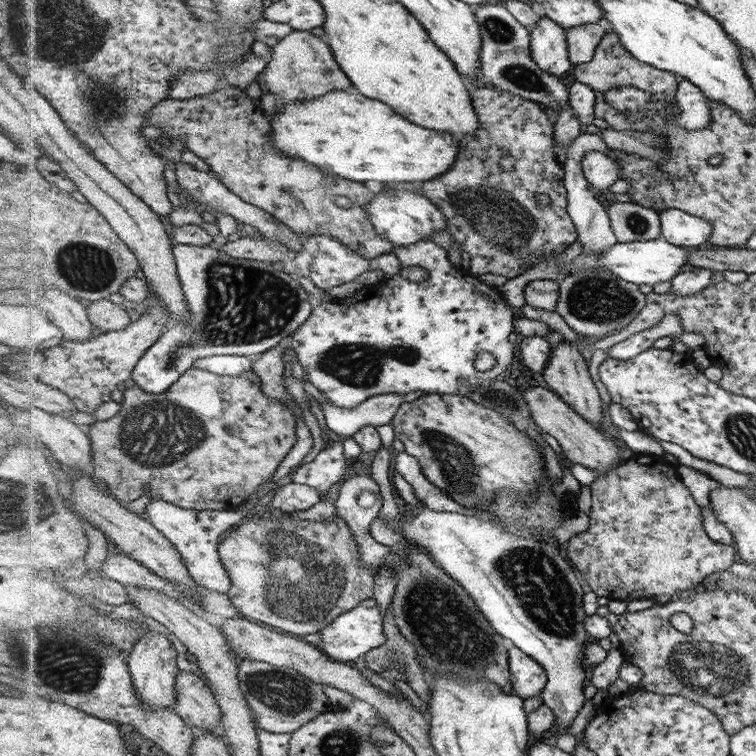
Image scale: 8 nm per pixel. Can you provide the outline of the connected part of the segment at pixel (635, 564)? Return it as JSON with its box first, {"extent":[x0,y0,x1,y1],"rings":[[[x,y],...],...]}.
{"extent":[568,454,735,604],"rings":[[[642,454],[631,456],[628,460],[619,463],[609,473],[598,475],[598,478],[590,484],[592,510],[590,511],[590,527],[580,534],[576,534],[568,540],[568,557],[570,561],[578,568],[582,574],[584,582],[588,588],[595,592],[598,597],[607,598],[609,601],[617,600],[628,604],[629,601],[637,599],[674,599],[683,595],[688,595],[695,590],[696,586],[702,584],[710,574],[719,571],[727,571],[735,562],[735,550],[732,546],[724,543],[718,543],[709,538],[708,532],[704,527],[704,515],[701,506],[693,497],[692,491],[682,482],[681,477],[677,474],[678,466],[671,464],[664,456]]]}

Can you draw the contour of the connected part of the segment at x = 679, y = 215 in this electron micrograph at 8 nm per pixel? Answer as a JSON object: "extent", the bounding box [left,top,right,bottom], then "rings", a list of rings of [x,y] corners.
{"extent":[658,209,713,249],"rings":[[[664,209],[658,213],[661,222],[660,238],[666,239],[666,242],[695,249],[712,236],[713,226],[709,219],[700,215],[678,209]]]}

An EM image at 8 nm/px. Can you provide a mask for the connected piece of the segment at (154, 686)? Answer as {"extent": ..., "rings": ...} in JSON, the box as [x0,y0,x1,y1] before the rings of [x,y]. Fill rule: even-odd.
{"extent":[130,631,180,709],"rings":[[[152,631],[142,642],[136,644],[130,657],[130,670],[134,676],[134,689],[141,696],[143,705],[147,707],[162,707],[174,709],[177,700],[177,684],[178,676],[180,676],[180,668],[178,668],[178,648],[174,646],[174,642],[162,632]]]}

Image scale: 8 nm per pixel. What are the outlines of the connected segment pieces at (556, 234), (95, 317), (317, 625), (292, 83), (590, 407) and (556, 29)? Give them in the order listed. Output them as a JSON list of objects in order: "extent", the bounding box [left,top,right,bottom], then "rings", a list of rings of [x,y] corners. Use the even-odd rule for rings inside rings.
[{"extent":[418,87,576,278],"rings":[[[474,87],[470,99],[481,120],[478,134],[458,138],[462,149],[450,174],[441,174],[418,185],[448,218],[447,231],[452,240],[460,244],[460,250],[470,254],[470,272],[476,276],[497,274],[516,278],[522,273],[525,258],[535,260],[539,254],[562,253],[576,240],[575,223],[571,215],[566,214],[564,170],[552,152],[552,124],[536,102],[497,88]],[[536,194],[547,195],[551,203],[539,205]]]},{"extent":[88,298,132,333],"rings":[[[108,298],[89,302],[88,308],[91,321],[99,333],[126,330],[132,323],[123,305],[114,304]]]},{"extent":[221,514,374,636],"rings":[[[338,514],[331,520],[320,521],[274,516],[253,518],[221,543],[221,556],[233,579],[229,596],[242,614],[291,636],[318,633],[334,618],[349,613],[374,596],[374,571],[364,566],[358,545]]]},{"extent":[266,30,354,104],"rings":[[[294,30],[272,47],[272,60],[266,70],[268,91],[278,99],[278,104],[296,104],[332,90],[354,90],[352,80],[333,56],[332,47],[309,31]]]},{"extent":[542,339,602,424],"rings":[[[564,339],[563,342],[551,348],[548,366],[542,374],[550,390],[555,391],[569,403],[578,414],[582,415],[583,419],[592,424],[598,424],[602,420],[602,400],[600,400],[600,394],[594,386],[594,380],[590,378],[586,361],[582,358],[582,354],[576,350],[575,345]]]},{"extent":[531,15,572,77],"rings":[[[545,15],[535,22],[531,30],[534,62],[546,74],[562,77],[572,66],[564,27]]]}]

